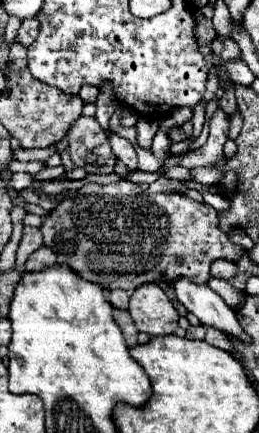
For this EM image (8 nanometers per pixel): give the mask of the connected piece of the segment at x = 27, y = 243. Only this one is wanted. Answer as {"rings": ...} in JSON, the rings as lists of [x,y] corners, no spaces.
{"rings":[[[23,227],[23,237],[21,237],[21,243],[19,243],[19,249],[17,249],[17,269],[21,273],[21,277],[25,275],[25,261],[29,259],[29,255],[39,247],[43,245],[43,237],[41,237],[41,231],[37,227]]]}

